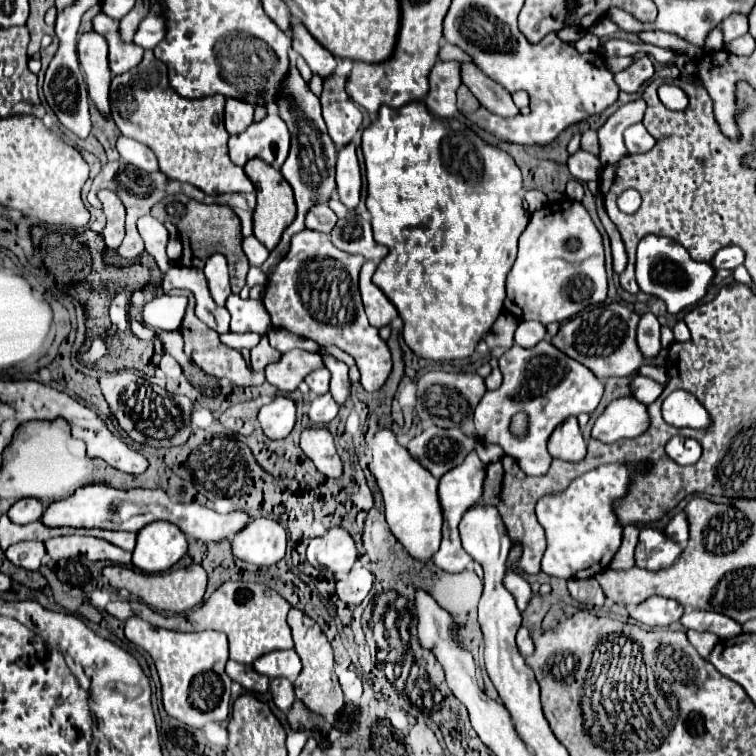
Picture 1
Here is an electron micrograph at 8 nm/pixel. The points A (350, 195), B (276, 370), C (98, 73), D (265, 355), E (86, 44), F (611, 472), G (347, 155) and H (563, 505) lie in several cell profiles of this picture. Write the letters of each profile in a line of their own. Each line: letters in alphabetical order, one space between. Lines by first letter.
A G
B
C E
D
F H

